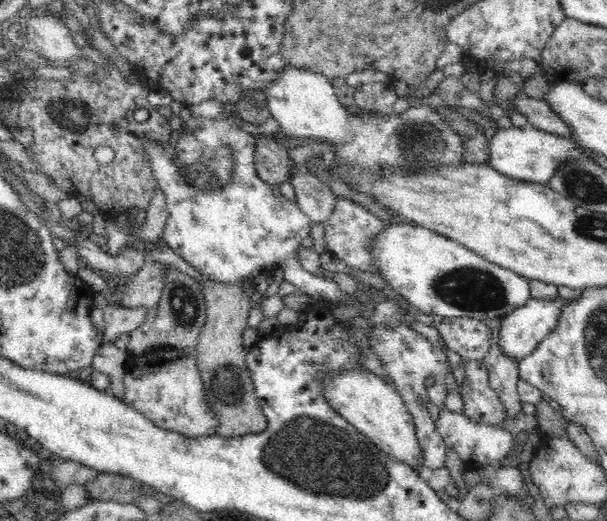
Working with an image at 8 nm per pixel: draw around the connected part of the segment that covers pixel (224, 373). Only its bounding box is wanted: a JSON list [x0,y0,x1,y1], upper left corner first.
[194,275,267,437]

